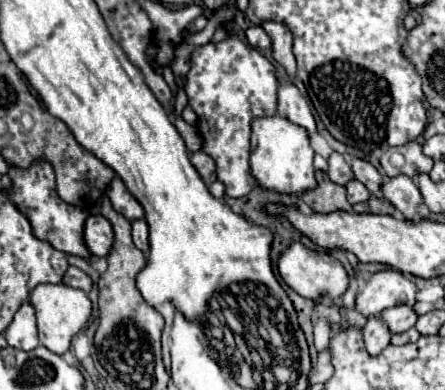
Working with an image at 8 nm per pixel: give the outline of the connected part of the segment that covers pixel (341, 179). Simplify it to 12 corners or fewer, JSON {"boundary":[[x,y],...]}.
{"boundary":[[342,154],[328,158],[328,176],[334,184],[346,186],[354,178]]}

